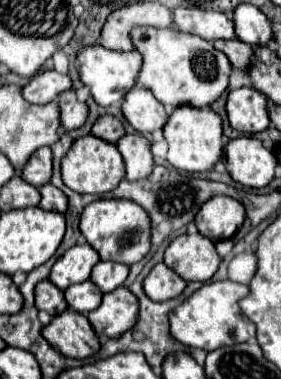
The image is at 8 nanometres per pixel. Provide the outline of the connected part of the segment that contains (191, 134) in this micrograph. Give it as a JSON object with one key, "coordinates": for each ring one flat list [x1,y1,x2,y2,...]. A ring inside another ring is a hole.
{"coordinates":[[179,105,169,115,169,119,163,125,163,137,169,143,167,161,171,167,187,173,201,173,213,169,213,165,223,155,223,141,221,141,223,129,221,129,221,117,213,113,209,107,191,107,191,105]]}

